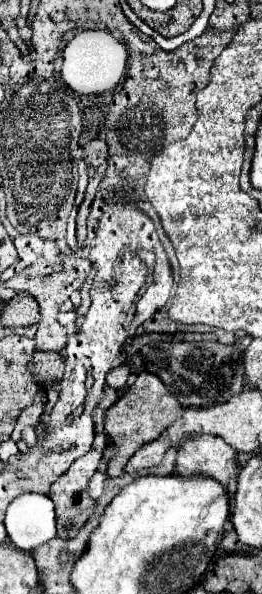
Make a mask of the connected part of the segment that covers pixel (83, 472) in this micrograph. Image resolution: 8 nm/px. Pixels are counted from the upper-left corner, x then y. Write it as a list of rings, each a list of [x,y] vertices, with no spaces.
[[[90,450],[52,484],[48,496],[56,504],[56,522],[64,532],[76,532],[76,522],[92,516],[96,508],[96,500],[88,496],[88,482],[98,470],[98,456],[98,450]]]

